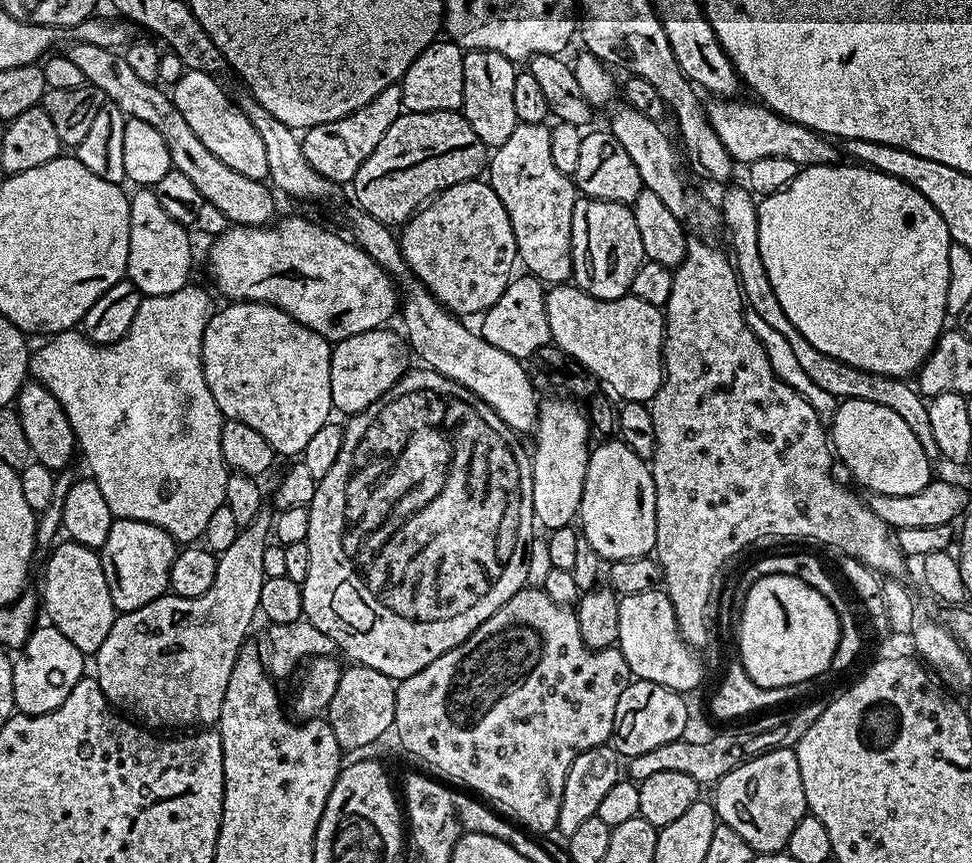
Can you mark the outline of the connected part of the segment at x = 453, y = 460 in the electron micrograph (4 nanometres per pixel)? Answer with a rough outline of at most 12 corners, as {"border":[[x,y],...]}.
{"border":[[427,366],[343,425],[302,616],[397,682],[528,584],[532,459]]}

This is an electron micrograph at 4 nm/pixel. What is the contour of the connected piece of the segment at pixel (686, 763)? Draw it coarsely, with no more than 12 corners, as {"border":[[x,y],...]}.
{"border":[[826,702],[795,709],[752,735],[718,732],[705,744],[675,740],[631,757],[630,780],[671,770],[702,786],[774,748],[795,747]]}

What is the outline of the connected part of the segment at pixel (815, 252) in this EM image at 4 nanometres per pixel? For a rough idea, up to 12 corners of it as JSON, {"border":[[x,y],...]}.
{"border":[[852,162],[759,201],[798,334],[919,373],[945,331],[946,222]]}

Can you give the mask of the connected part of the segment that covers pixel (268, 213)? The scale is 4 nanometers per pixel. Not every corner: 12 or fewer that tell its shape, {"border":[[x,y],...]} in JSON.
{"border":[[115,48],[66,54],[127,119],[166,138],[173,169],[232,226],[277,219],[273,189],[202,146],[163,87]]}

